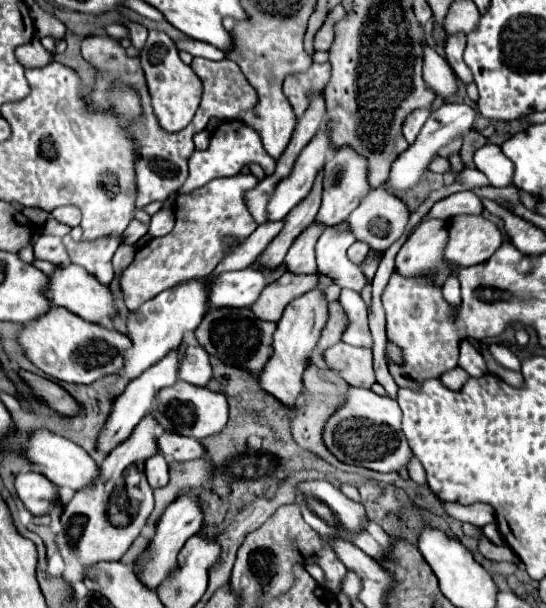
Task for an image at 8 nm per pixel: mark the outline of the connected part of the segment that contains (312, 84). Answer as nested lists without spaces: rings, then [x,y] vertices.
[[[312,64],[308,72],[292,74],[284,80],[284,96],[292,104],[296,116],[300,118],[308,108],[308,92],[322,92],[330,80],[330,64]]]

